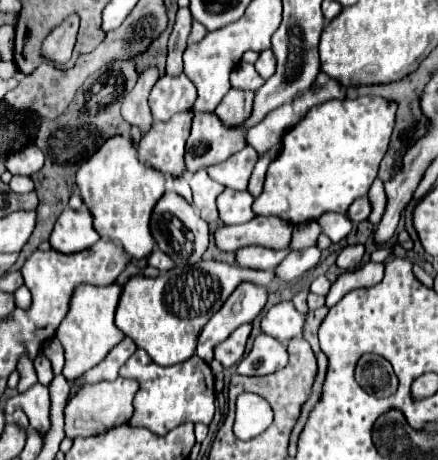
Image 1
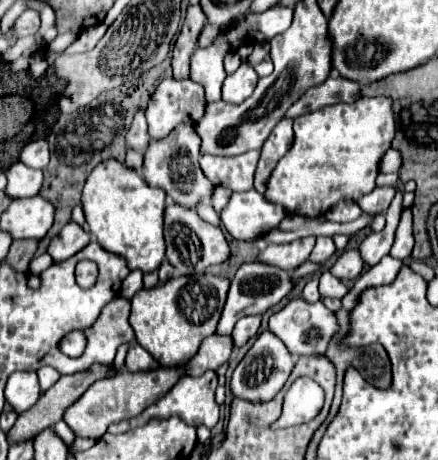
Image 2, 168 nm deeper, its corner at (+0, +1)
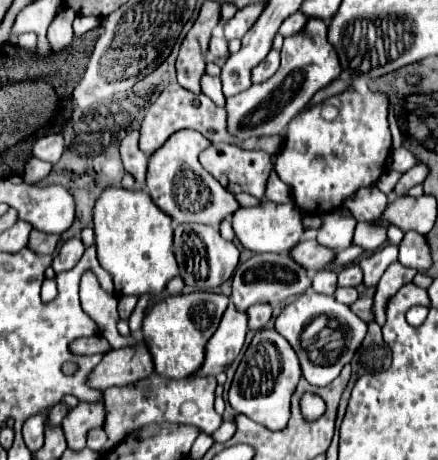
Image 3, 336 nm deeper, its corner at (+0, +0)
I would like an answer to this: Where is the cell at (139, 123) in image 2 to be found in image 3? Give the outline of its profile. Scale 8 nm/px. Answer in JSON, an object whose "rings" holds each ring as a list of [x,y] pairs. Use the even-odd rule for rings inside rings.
{"rings":[[[131,131],[121,141],[121,159],[123,159],[125,171],[131,173],[137,183],[143,183],[145,173],[147,173],[147,155],[143,151],[139,151],[137,139],[139,139],[139,131]]]}

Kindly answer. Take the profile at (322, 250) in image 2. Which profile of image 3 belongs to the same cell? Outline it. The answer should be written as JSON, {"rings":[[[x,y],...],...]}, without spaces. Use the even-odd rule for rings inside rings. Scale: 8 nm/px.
{"rings":[[[341,209],[329,211],[321,215],[323,223],[317,229],[317,241],[325,247],[335,247],[335,251],[339,249],[347,249],[353,243],[353,231],[357,221],[351,215],[343,215]]]}

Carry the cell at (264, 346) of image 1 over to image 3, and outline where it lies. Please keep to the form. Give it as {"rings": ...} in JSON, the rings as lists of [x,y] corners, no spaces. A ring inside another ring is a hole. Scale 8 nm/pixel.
{"rings":[[[271,327],[259,329],[235,371],[229,389],[229,403],[235,413],[247,415],[255,423],[261,423],[269,429],[283,429],[291,417],[291,395],[295,393],[299,379],[301,365],[289,341]]]}

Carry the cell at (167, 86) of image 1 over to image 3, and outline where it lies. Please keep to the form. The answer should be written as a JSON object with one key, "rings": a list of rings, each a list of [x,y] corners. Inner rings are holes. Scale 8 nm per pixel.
{"rings":[[[171,83],[167,85],[167,89],[157,97],[157,101],[149,107],[149,113],[145,115],[143,119],[143,125],[141,125],[141,137],[139,137],[139,149],[151,157],[175,131],[181,131],[181,129],[195,129],[199,131],[201,135],[205,135],[211,143],[231,143],[231,145],[237,145],[241,149],[261,149],[269,155],[275,155],[281,147],[281,135],[273,135],[273,137],[251,137],[251,139],[237,139],[233,137],[229,131],[227,131],[227,111],[217,107],[207,95],[203,93],[191,93],[191,91],[185,91],[179,83]]]}

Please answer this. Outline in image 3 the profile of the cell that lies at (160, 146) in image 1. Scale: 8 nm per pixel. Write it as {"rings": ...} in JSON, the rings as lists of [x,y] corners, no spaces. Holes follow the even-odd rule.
{"rings":[[[177,131],[177,135],[171,135],[165,141],[165,147],[155,151],[155,155],[149,159],[147,189],[155,205],[177,223],[201,223],[219,227],[225,217],[239,209],[235,193],[227,191],[213,175],[209,175],[197,159],[199,153],[209,145],[209,139],[205,139],[199,131]]]}

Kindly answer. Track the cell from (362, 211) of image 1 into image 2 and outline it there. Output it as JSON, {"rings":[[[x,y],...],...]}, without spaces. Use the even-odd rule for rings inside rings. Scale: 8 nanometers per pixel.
{"rings":[[[375,188],[373,192],[359,198],[357,204],[365,214],[381,214],[389,208],[393,196],[395,196],[393,188]]]}

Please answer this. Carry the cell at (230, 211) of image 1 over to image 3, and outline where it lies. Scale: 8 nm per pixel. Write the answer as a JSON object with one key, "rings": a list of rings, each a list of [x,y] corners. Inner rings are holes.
{"rings":[[[263,201],[257,207],[241,207],[233,215],[233,229],[241,245],[253,253],[289,253],[303,237],[305,227],[301,223],[301,213],[293,203],[277,205],[271,201]]]}

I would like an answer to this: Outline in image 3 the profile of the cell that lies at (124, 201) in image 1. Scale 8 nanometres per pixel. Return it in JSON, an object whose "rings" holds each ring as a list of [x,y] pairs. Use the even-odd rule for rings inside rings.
{"rings":[[[111,187],[95,205],[95,247],[101,267],[113,277],[117,295],[159,295],[179,275],[173,255],[173,219],[153,203],[149,193]]]}

